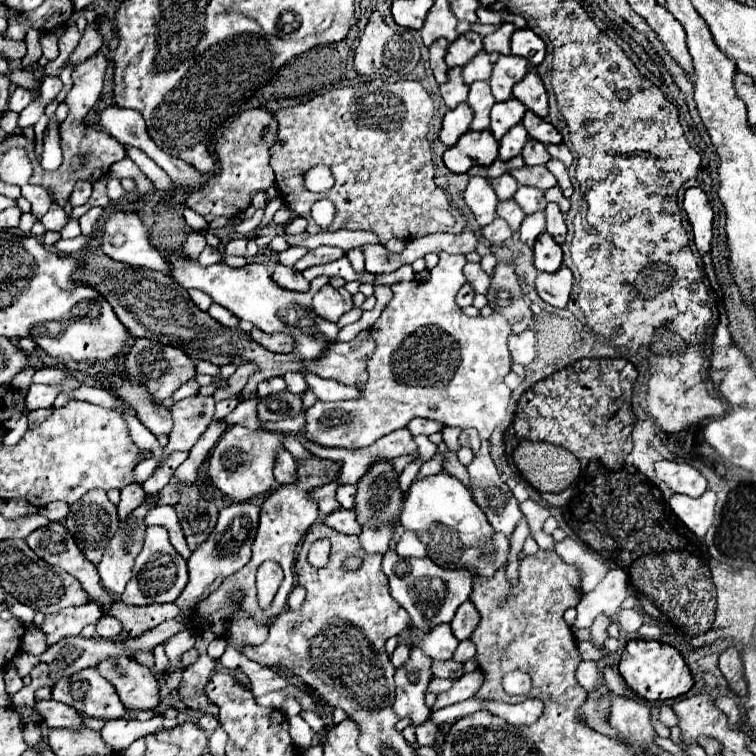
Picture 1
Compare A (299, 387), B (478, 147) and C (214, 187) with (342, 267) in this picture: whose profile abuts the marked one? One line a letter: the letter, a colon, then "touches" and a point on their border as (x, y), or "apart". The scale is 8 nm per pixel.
A: apart
B: apart
C: apart

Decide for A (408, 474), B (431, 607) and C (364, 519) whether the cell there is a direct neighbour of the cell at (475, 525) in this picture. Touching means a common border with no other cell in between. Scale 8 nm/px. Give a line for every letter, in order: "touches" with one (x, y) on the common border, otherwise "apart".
A: touches (410, 486)
B: touches (449, 566)
C: touches (401, 506)

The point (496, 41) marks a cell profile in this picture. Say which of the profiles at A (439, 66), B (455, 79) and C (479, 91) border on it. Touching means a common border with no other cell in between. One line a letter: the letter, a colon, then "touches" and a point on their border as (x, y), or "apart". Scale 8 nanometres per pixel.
A: apart
B: apart
C: apart

